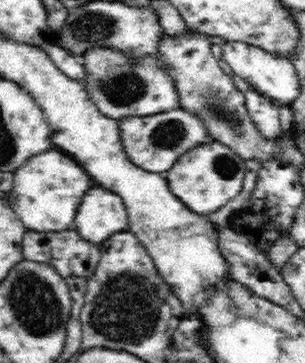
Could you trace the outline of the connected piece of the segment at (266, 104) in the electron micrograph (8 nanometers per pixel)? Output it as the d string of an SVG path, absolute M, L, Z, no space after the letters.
M250 89L244 93L245 105L261 140L275 140L283 130L280 122L280 109L264 94Z

